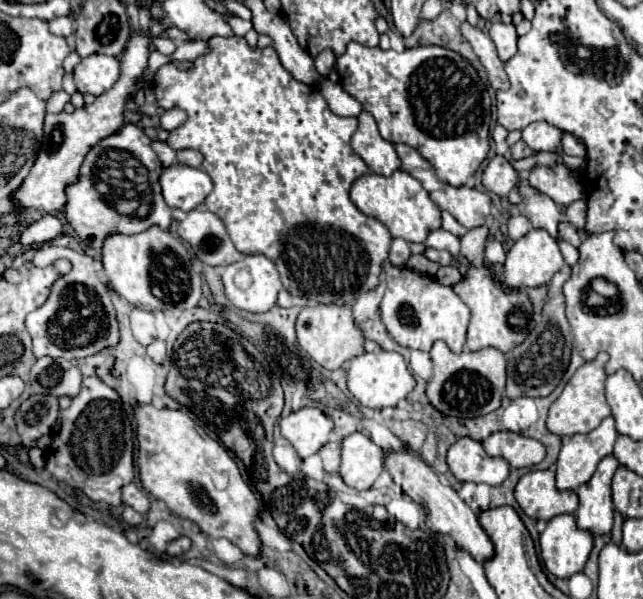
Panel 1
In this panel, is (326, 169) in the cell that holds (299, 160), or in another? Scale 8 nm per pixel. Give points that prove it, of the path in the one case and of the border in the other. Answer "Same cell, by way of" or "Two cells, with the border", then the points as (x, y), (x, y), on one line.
Same cell, by way of (308, 164)

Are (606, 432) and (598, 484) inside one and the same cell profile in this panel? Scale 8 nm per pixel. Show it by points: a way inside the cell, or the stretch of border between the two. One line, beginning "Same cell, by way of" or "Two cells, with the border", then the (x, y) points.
Two cells, with the border (577, 491), (581, 485), (584, 485), (584, 482), (588, 482), (595, 474), (600, 460), (604, 456), (613, 453)

